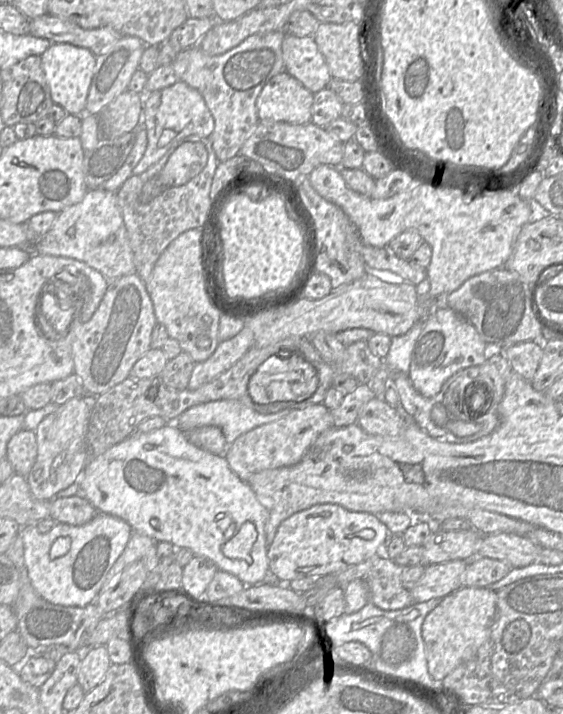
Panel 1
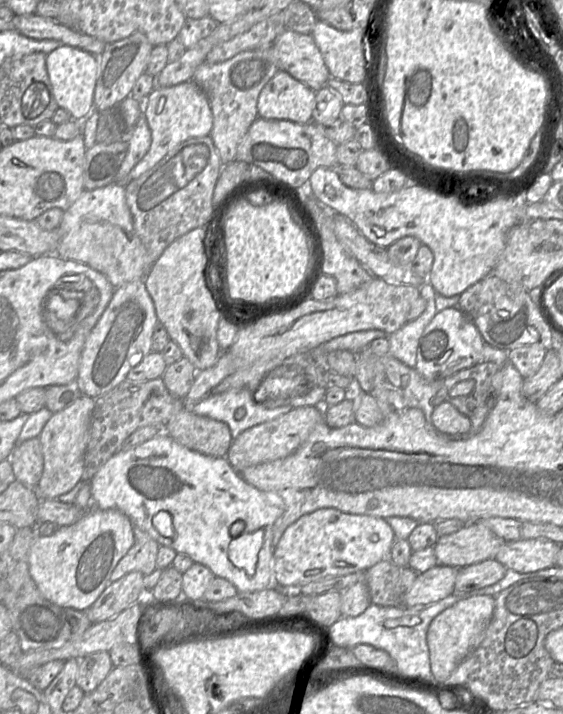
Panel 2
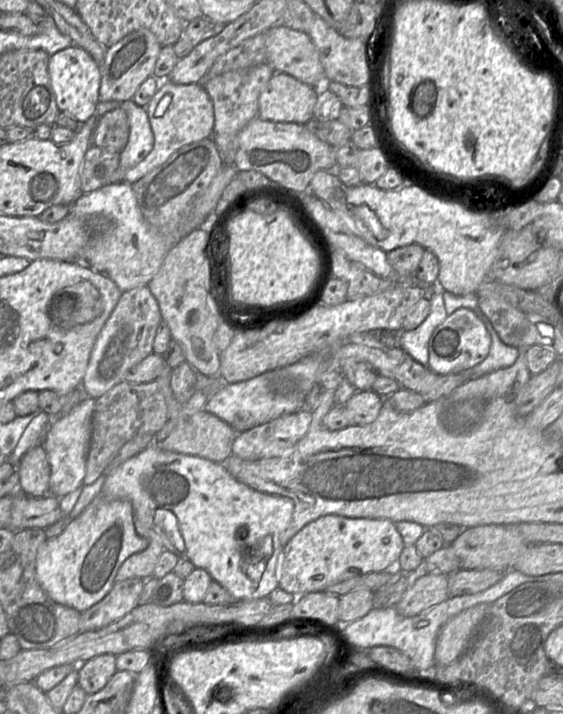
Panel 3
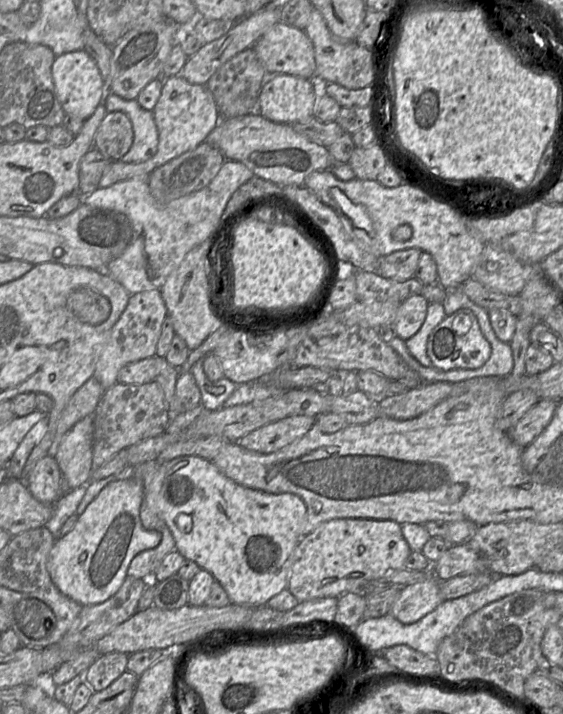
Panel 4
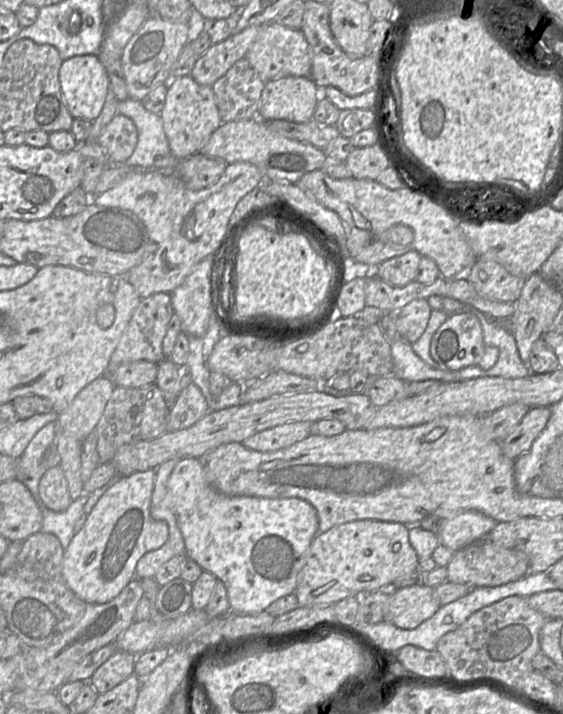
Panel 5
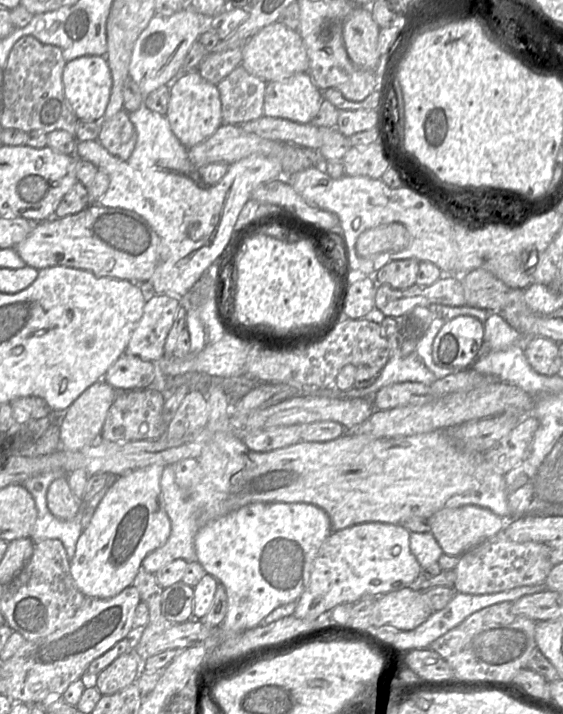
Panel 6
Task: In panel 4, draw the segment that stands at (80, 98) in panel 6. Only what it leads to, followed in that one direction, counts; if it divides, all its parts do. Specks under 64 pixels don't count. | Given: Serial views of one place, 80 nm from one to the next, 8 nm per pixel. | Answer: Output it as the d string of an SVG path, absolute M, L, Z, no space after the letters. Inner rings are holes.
M85 50L69 52L55 58L51 73L57 98L65 114L81 121L89 119L107 93L96 62Z

